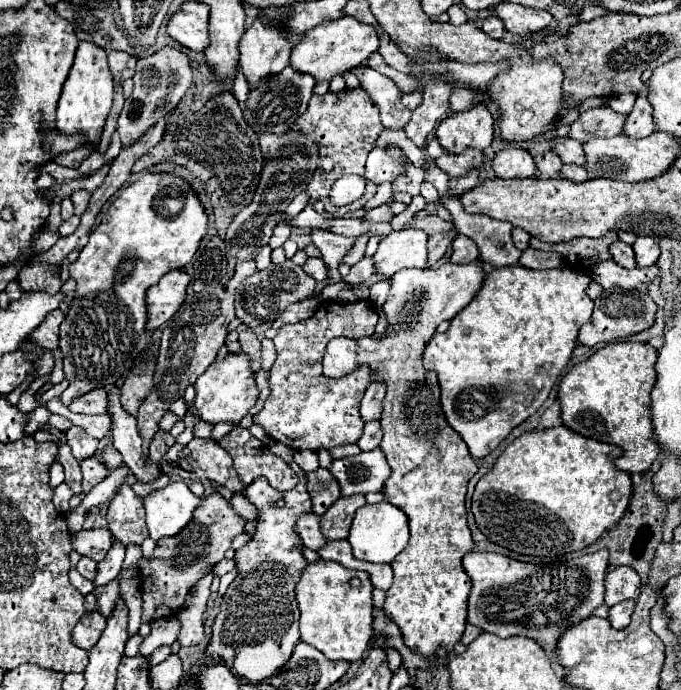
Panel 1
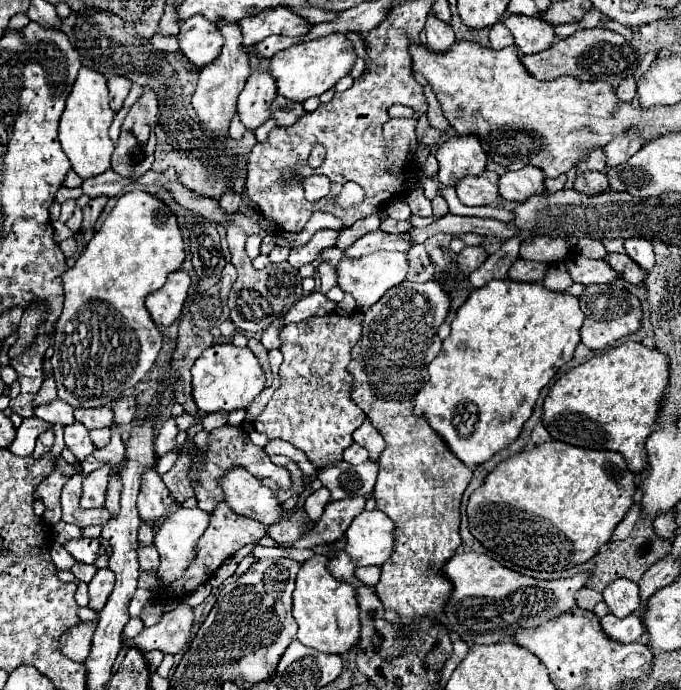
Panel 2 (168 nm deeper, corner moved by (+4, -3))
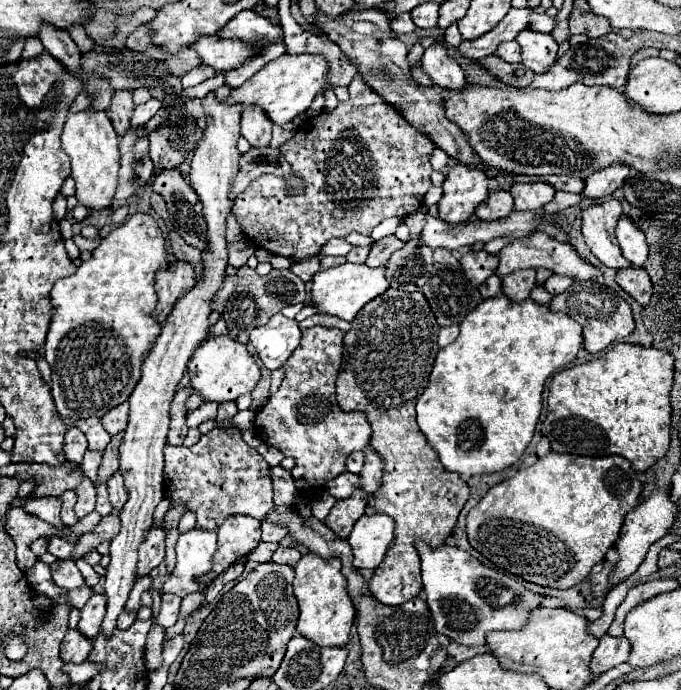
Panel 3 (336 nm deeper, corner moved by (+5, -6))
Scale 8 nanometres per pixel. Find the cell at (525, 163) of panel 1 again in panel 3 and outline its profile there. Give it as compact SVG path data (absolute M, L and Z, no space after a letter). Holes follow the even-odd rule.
M514 182L510 188L510 194L514 196L514 210L536 210L542 208L546 202L552 200L554 196L554 186L546 182Z

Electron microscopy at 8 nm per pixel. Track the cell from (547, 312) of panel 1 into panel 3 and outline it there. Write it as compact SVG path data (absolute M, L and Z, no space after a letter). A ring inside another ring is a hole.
M504 294L480 302L460 322L460 336L438 352L430 382L416 402L420 432L434 446L444 468L470 478L514 464L534 436L546 380L558 368L570 364L580 346L582 326L564 312L552 312L548 306L536 304L530 298L514 302Z

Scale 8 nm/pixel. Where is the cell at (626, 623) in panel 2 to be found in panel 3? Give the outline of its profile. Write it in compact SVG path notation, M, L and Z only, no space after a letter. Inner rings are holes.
M604 634L600 638L598 648L594 650L594 658L592 658L592 672L600 674L606 672L622 662L626 662L630 654L630 642L626 636L610 636Z

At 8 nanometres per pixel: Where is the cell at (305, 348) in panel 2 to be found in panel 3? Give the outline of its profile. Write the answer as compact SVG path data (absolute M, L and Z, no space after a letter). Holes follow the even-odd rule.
M312 326L308 330L302 330L302 340L298 348L292 352L292 356L284 362L284 380L276 394L270 396L264 408L256 414L254 426L258 436L284 452L284 456L292 456L296 460L296 468L292 470L294 478L306 478L310 482L310 488L322 488L326 480L346 472L346 456L350 456L354 450L364 450L370 442L370 424L362 412L344 412L340 410L336 402L336 378L342 364L342 348L344 348L344 336L346 332L338 328L324 328L324 326Z

